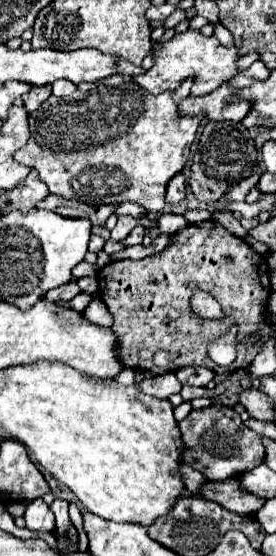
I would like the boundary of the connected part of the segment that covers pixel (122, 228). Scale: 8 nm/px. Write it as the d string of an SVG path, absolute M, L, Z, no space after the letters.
M142 215L142 217L118 217L118 223L116 227L112 229L112 239L114 241L122 241L136 225L148 225L148 217Z

